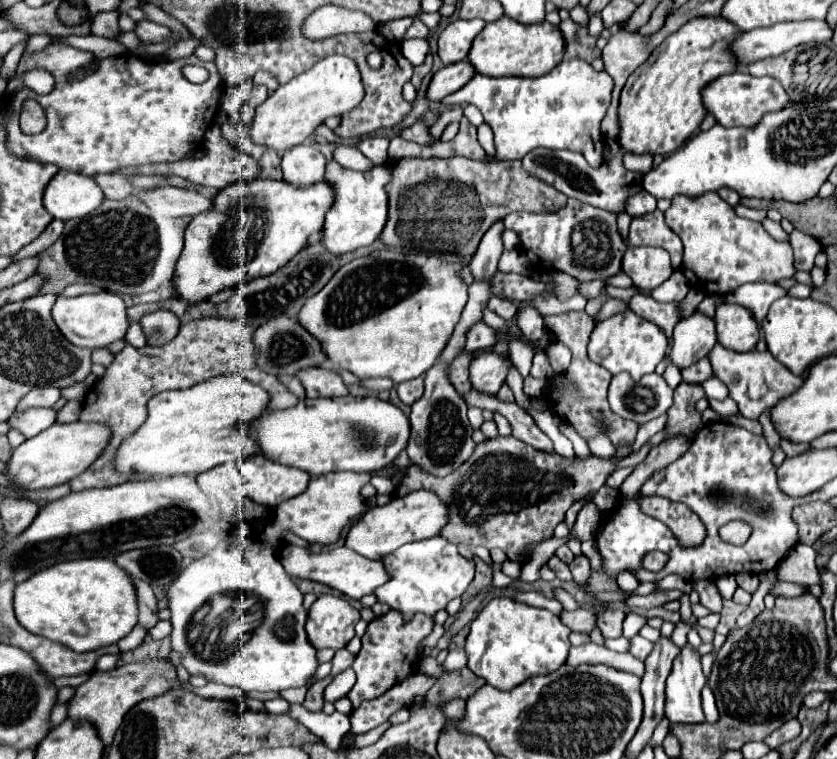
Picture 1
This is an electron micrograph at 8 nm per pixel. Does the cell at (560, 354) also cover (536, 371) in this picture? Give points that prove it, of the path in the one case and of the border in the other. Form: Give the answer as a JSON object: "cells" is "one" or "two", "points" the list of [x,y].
{"cells":"two","points":[[546,350],[555,375]]}

